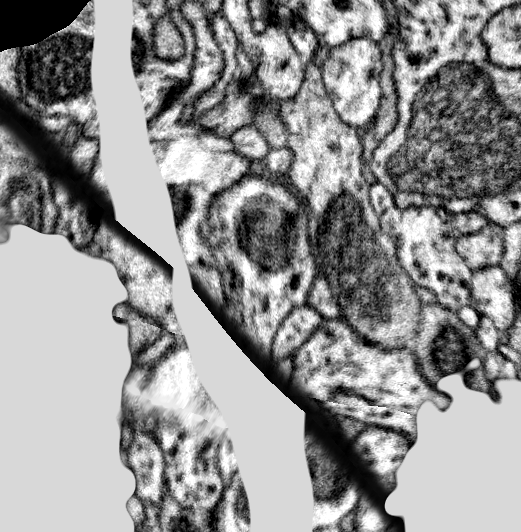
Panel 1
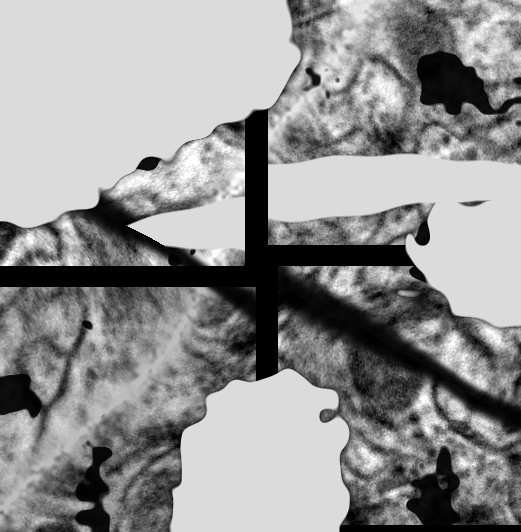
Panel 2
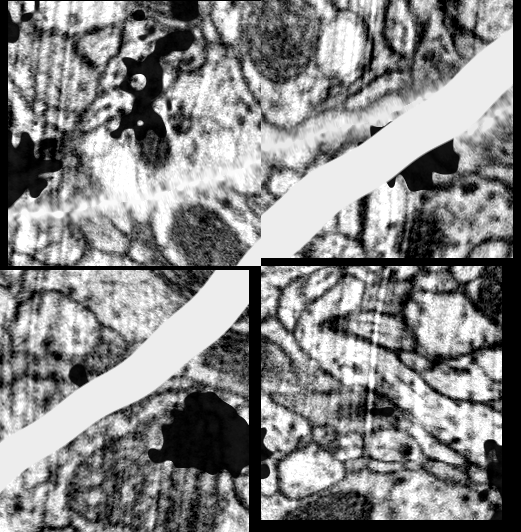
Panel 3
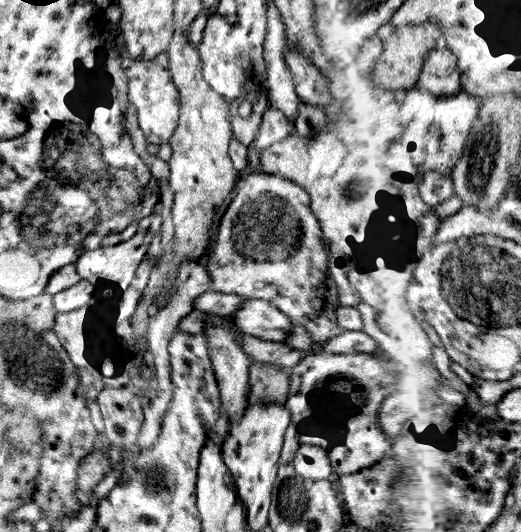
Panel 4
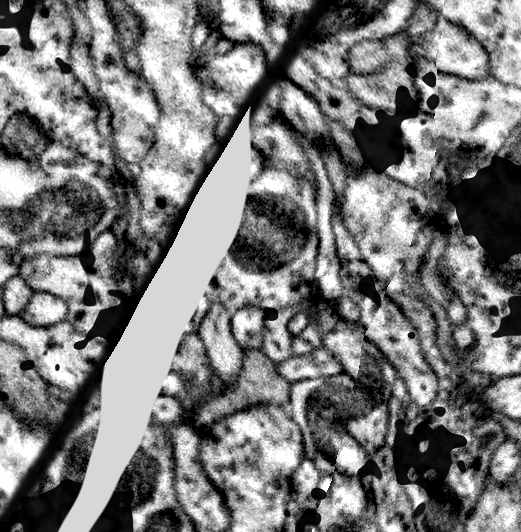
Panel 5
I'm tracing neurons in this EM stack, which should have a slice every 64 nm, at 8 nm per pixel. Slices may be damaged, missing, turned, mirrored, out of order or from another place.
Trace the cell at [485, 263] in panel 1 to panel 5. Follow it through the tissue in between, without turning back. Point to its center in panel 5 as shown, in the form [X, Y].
[43, 309]

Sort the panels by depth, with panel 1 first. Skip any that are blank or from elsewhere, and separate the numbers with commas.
1, 3, 4, 2, 5

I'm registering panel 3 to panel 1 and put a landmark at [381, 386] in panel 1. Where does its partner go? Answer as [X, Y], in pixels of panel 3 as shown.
[369, 356]

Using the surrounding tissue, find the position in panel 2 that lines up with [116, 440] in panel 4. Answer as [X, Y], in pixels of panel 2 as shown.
[465, 152]

